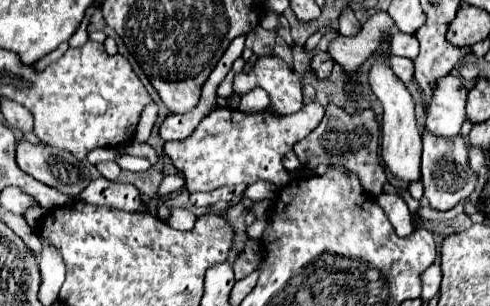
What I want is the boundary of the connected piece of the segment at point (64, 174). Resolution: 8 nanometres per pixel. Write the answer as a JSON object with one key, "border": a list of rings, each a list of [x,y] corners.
{"border":[[[20,141],[16,147],[16,161],[22,171],[34,179],[78,199],[78,195],[92,181],[86,161],[76,159],[68,151],[54,149],[50,145],[32,145]]]}

